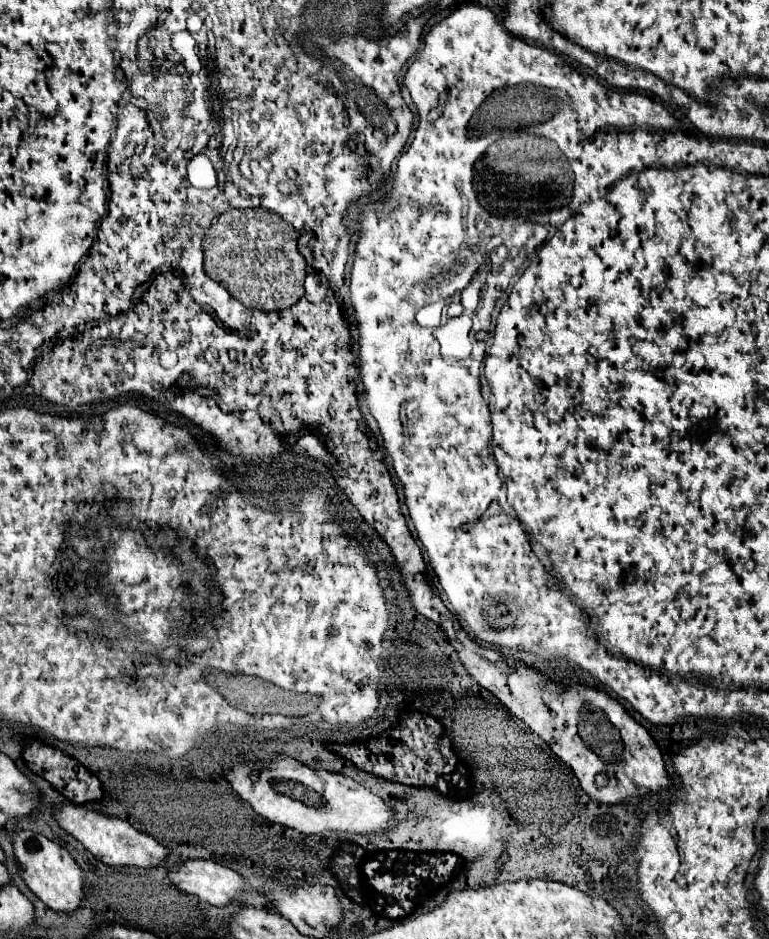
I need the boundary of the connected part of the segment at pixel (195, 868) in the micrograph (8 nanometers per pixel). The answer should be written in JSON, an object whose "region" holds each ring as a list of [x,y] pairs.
{"region":[[[205,859],[181,861],[167,873],[167,877],[177,885],[177,889],[197,895],[217,907],[227,905],[245,889],[245,881],[239,873]]]}

